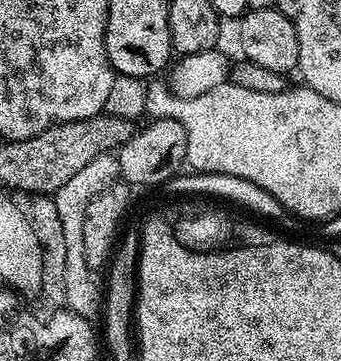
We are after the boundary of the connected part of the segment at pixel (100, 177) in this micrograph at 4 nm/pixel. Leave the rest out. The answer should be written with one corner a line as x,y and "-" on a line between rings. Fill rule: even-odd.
108,151
97,155
97,159
92,159
86,167
81,167
81,171
71,176
69,183
53,195
62,234
65,235
65,305
70,312
88,319
98,318
104,308
104,286
95,282
96,274
85,259
85,207
89,207
97,195
112,189
120,177
119,158

